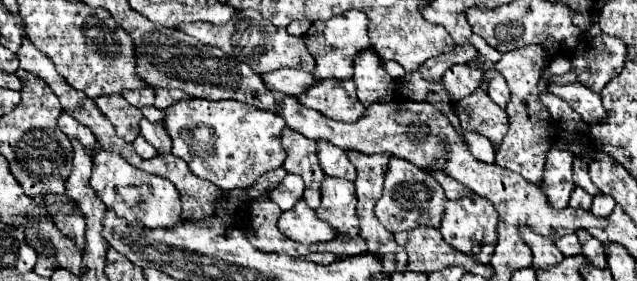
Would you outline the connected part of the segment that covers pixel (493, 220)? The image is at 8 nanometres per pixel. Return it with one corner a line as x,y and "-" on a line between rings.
472,193
472,195
458,199
458,201
446,201
446,213
444,213
444,221
440,227
444,241
450,247
454,247
456,251
466,253
470,257
476,257
476,261
482,265
488,265
490,257
494,253
496,227
498,227
498,213
488,199

